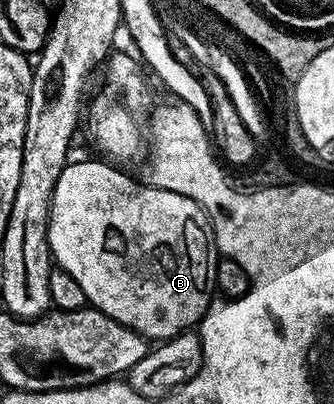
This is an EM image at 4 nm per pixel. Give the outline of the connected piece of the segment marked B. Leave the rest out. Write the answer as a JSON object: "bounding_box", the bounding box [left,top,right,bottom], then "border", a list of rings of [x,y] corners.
{"bounding_box":[49,160,219,340],"border":[[[73,160],[63,168],[63,172],[59,172],[59,180],[55,184],[55,192],[49,209],[49,252],[52,261],[66,274],[71,275],[75,284],[79,284],[79,288],[83,288],[85,301],[90,307],[102,310],[107,316],[119,320],[124,326],[129,326],[135,332],[142,334],[146,340],[164,340],[174,338],[177,334],[186,333],[200,323],[209,303],[215,298],[213,281],[219,254],[213,240],[213,226],[201,205],[195,200],[191,200],[179,192],[161,190],[158,186],[148,185],[144,181],[136,182],[135,179],[125,175],[128,173],[124,169],[118,168],[108,161],[100,161],[76,162]]]}

